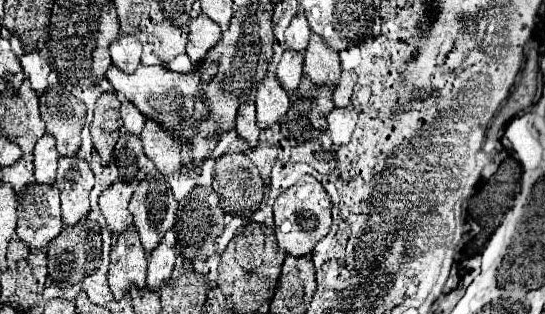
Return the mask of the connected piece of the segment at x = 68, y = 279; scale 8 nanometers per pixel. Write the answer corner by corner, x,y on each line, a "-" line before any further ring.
83,217
77,225
67,225
63,231
47,245
49,259
49,279
59,287
69,287
81,283
89,273
97,271
101,265
101,227
97,221

